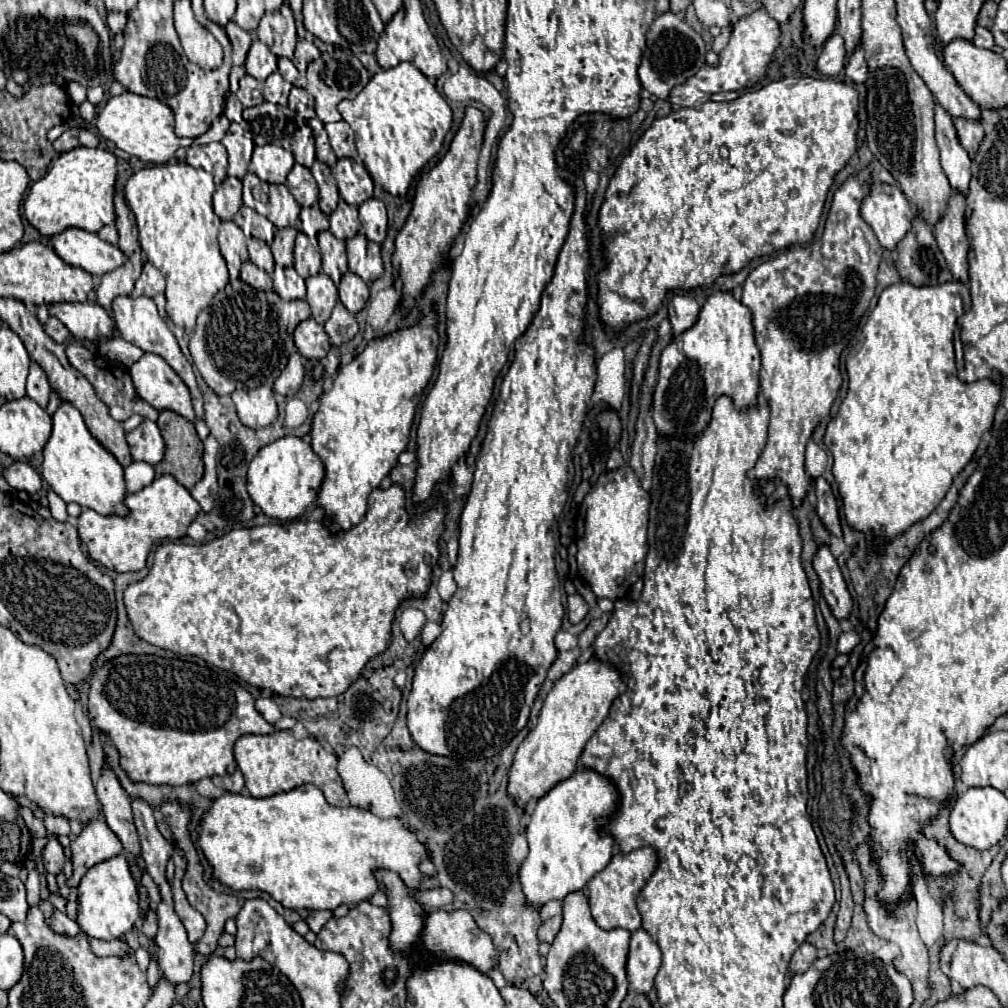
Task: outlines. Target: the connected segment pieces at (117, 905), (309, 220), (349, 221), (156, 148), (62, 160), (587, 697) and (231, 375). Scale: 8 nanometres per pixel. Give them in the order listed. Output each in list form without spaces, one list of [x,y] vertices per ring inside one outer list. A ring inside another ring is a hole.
[[[122,854],[92,866],[84,874],[78,886],[78,926],[82,932],[86,932],[90,938],[110,942],[114,938],[122,938],[128,930],[132,930],[138,918],[138,886],[132,878],[128,860]]]
[[[318,206],[302,207],[300,211],[300,230],[314,242],[318,232],[328,230],[328,216],[322,214]]]
[[[344,200],[338,202],[338,208],[334,214],[330,214],[330,232],[338,240],[350,240],[360,232],[360,220],[358,220],[358,208],[346,204]]]
[[[132,92],[110,98],[96,118],[96,128],[100,136],[114,142],[116,148],[152,164],[164,164],[176,154],[178,148],[188,148],[192,144],[190,138],[178,138],[174,134],[174,114],[166,104]]]
[[[78,146],[58,154],[44,178],[32,184],[24,200],[24,216],[46,238],[60,234],[66,228],[82,228],[98,232],[102,226],[116,222],[114,184],[118,176],[116,156],[104,148]]]
[[[598,660],[576,664],[568,674],[556,680],[554,688],[544,700],[536,728],[520,744],[508,774],[506,794],[516,802],[518,808],[528,808],[530,802],[546,796],[558,782],[576,772],[578,758],[586,742],[596,734],[614,698],[618,698],[624,690],[626,686],[620,680],[620,672],[614,666]]]
[[[236,278],[200,312],[188,348],[204,382],[218,396],[230,396],[234,390],[258,388],[262,384],[272,386],[286,368],[288,356],[296,352],[294,328],[306,318],[310,318],[306,300],[286,302],[276,292],[254,290]]]

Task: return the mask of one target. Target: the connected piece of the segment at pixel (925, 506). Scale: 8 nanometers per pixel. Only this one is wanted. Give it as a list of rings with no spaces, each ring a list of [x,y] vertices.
[[[906,280],[898,282],[898,284],[890,284],[882,290],[882,294],[878,296],[878,304],[876,308],[870,312],[864,328],[861,329],[860,342],[856,346],[850,348],[850,354],[846,356],[846,370],[848,370],[848,378],[850,378],[850,384],[848,384],[848,394],[846,398],[842,400],[840,404],[840,410],[838,414],[830,420],[828,428],[826,428],[826,436],[824,436],[824,444],[828,446],[828,450],[832,452],[834,456],[834,466],[832,466],[832,472],[834,472],[834,478],[836,478],[836,484],[838,484],[838,490],[840,490],[840,496],[842,496],[842,504],[844,504],[844,514],[846,514],[846,520],[852,528],[860,530],[867,539],[868,548],[876,548],[876,539],[879,538],[894,538],[898,534],[902,534],[908,526],[912,526],[914,522],[920,522],[924,520],[938,504],[940,500],[944,498],[944,494],[948,492],[954,476],[972,460],[974,452],[978,450],[984,434],[992,428],[992,422],[994,422],[994,414],[996,414],[996,406],[1002,398],[1002,392],[1000,392],[1000,384],[990,380],[990,378],[984,378],[984,380],[976,380],[972,384],[968,382],[962,382],[958,378],[958,370],[956,370],[956,360],[954,360],[954,328],[956,328],[956,318],[959,318],[964,314],[971,306],[970,290],[968,290],[968,284],[964,282],[958,282],[958,280],[952,280],[952,282],[944,282],[944,284],[938,284],[938,286],[930,286],[930,284],[924,284],[924,286],[914,286]]]

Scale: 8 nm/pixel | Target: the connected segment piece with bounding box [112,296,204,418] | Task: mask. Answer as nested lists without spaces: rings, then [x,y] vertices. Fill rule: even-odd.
[[[118,296],[118,298],[112,302],[112,308],[114,308],[114,320],[116,320],[116,328],[118,328],[120,336],[122,336],[124,340],[132,342],[134,346],[142,348],[144,352],[152,352],[152,354],[162,356],[162,358],[176,370],[176,374],[186,382],[186,386],[190,388],[196,416],[202,418],[202,416],[204,416],[204,410],[202,410],[202,392],[196,388],[196,380],[194,380],[192,366],[190,366],[190,362],[186,360],[186,356],[180,352],[180,346],[178,346],[178,342],[176,342],[172,330],[168,328],[166,320],[158,314],[154,300],[152,300],[152,298],[146,298],[146,296],[142,296],[142,298]]]

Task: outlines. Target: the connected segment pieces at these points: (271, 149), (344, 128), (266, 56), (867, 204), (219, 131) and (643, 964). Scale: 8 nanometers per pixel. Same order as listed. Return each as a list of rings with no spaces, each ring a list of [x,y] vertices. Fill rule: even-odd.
[[[264,144],[254,148],[248,172],[256,174],[260,180],[270,184],[286,184],[286,176],[292,166],[294,166],[292,152],[276,144]]]
[[[344,120],[326,124],[324,128],[330,136],[330,146],[338,158],[354,158],[354,160],[358,158],[358,152],[354,146],[354,132]]]
[[[254,40],[246,58],[246,72],[258,78],[258,82],[264,82],[276,70],[278,70],[278,58],[274,58],[274,54],[270,54],[270,50],[262,46],[262,42]]]
[[[872,184],[870,194],[862,200],[860,214],[874,230],[878,242],[888,250],[894,250],[910,230],[914,212],[898,186]]]
[[[220,116],[220,118],[210,126],[210,130],[208,130],[206,134],[202,134],[202,136],[198,136],[198,138],[194,140],[194,144],[208,144],[208,142],[214,142],[214,140],[222,140],[224,134],[228,132],[228,128],[230,128],[230,122],[228,122],[224,116]]]
[[[642,928],[630,938],[626,970],[630,988],[634,992],[648,994],[654,988],[654,978],[660,970],[660,948]]]

